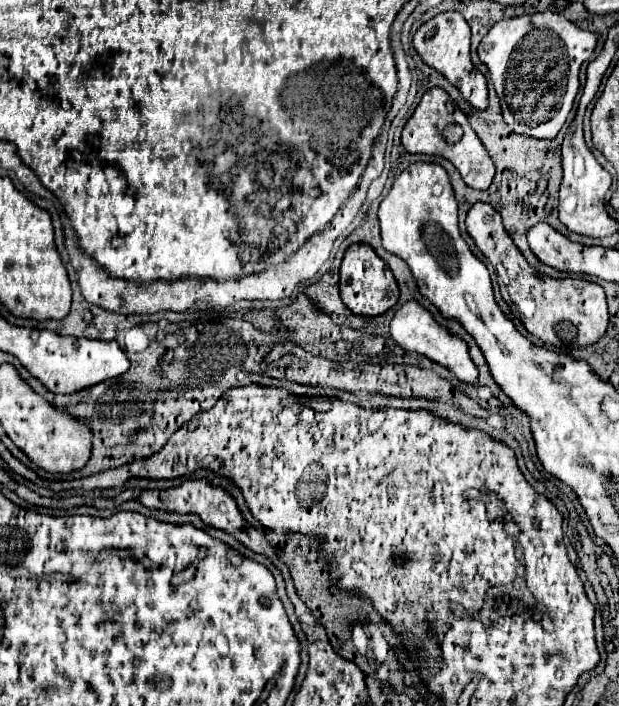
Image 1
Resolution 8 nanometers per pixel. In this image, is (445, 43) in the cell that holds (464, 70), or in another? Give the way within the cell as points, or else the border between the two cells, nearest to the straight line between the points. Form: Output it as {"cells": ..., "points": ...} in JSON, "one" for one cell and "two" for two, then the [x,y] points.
{"cells":"one","points":[[452,57]]}

